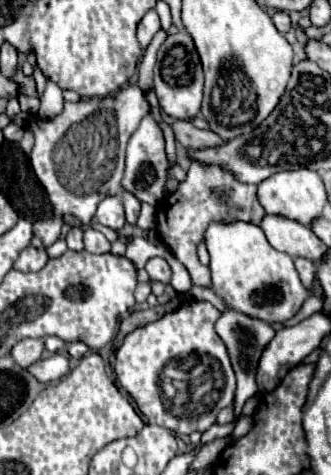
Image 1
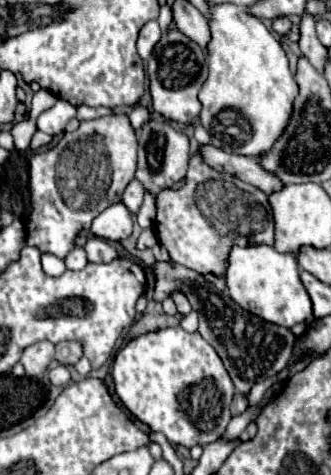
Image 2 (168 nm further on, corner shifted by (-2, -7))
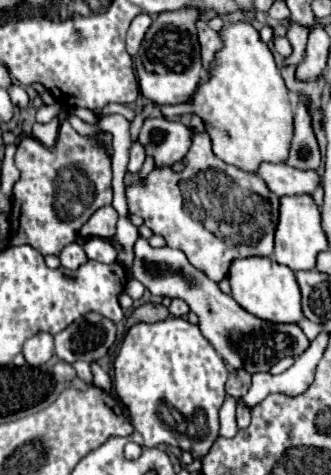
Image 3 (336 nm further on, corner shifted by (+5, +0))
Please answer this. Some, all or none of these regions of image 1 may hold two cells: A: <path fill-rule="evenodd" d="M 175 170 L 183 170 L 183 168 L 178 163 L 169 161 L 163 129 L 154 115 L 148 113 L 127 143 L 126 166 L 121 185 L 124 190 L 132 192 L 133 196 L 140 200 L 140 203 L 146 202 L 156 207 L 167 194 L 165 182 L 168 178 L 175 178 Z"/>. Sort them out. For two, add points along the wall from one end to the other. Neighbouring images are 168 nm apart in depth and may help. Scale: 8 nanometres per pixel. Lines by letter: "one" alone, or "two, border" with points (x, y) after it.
A: one

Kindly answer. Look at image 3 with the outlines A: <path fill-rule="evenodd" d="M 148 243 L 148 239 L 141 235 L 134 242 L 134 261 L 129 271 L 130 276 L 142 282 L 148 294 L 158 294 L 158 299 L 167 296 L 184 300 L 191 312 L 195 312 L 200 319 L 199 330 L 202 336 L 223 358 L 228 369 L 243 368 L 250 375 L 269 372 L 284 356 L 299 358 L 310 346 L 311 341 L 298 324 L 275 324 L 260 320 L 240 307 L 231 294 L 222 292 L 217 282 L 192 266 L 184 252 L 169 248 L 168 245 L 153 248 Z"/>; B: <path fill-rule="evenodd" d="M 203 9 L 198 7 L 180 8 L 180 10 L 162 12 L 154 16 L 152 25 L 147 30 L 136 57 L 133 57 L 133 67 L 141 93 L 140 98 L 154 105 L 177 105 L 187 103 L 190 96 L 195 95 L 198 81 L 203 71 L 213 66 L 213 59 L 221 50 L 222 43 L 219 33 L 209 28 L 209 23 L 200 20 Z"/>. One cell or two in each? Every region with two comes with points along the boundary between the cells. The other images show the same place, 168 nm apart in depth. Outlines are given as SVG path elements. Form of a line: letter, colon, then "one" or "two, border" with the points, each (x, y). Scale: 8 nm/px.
A: one
B: two, border (200, 20), (195, 26), (200, 47), (200, 60), (205, 69)

